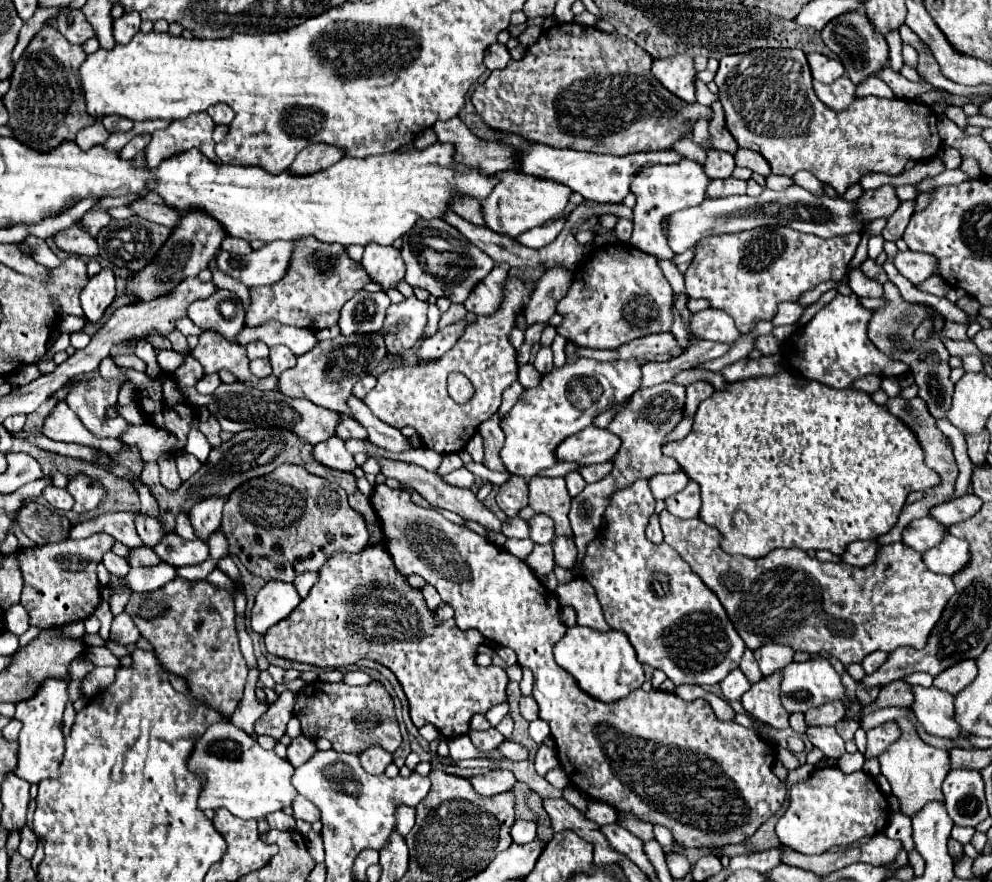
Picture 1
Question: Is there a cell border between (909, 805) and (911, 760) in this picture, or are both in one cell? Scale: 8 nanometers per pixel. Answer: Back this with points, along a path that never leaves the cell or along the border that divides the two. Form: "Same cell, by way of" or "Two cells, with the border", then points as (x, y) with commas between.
Same cell, by way of (913, 801)

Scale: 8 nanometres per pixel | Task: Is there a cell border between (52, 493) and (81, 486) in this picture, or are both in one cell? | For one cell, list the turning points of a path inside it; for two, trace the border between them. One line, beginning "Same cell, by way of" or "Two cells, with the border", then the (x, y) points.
Two cells, with the border (67, 488), (68, 493), (72, 495), (75, 501), (72, 510)

